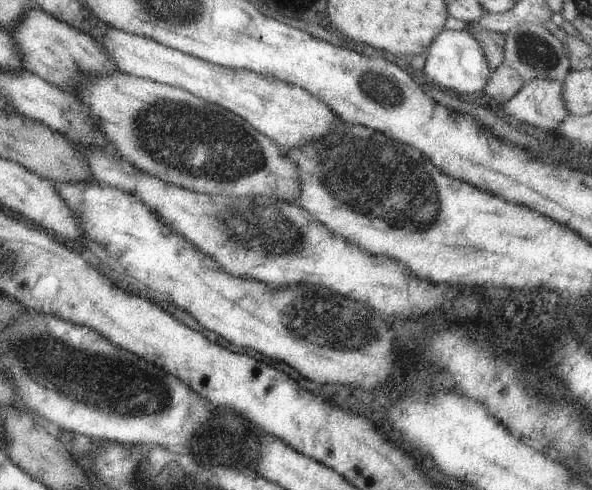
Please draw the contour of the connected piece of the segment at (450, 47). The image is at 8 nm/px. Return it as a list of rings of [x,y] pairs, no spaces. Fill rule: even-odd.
[[[442,30],[438,36],[434,36],[434,40],[428,48],[428,54],[424,58],[422,74],[428,82],[428,86],[432,86],[434,90],[440,88],[442,92],[450,90],[450,92],[456,92],[456,94],[472,96],[472,94],[482,92],[482,88],[484,88],[488,76],[492,74],[492,70],[488,68],[488,64],[484,60],[484,54],[482,54],[482,50],[476,44],[472,34],[468,34],[466,30],[462,30],[462,32]]]

